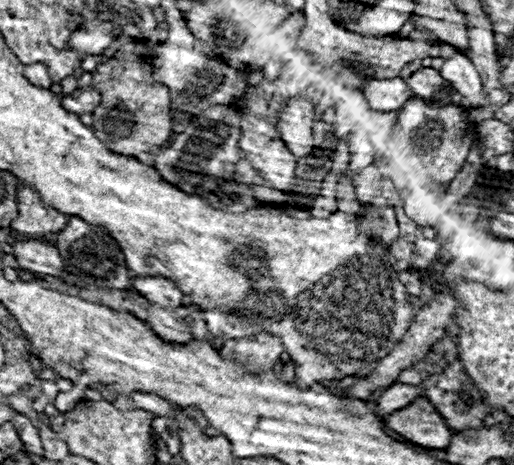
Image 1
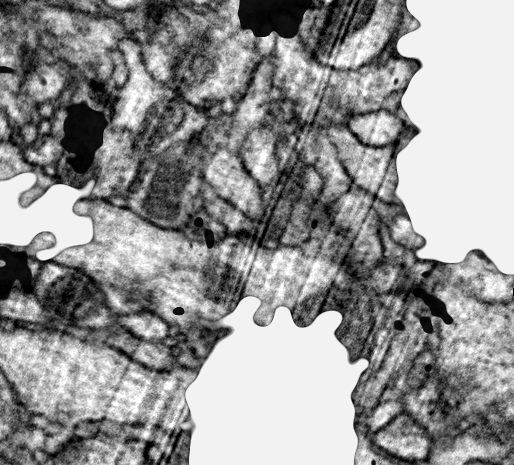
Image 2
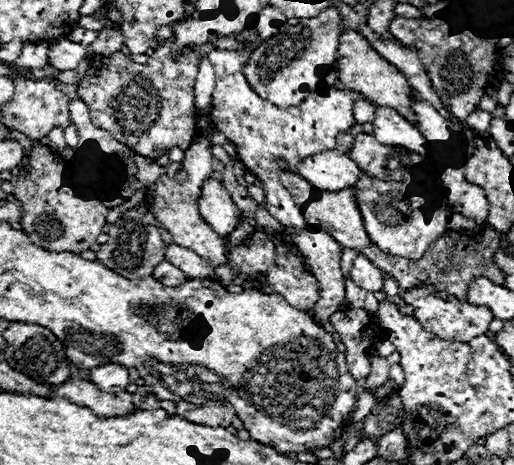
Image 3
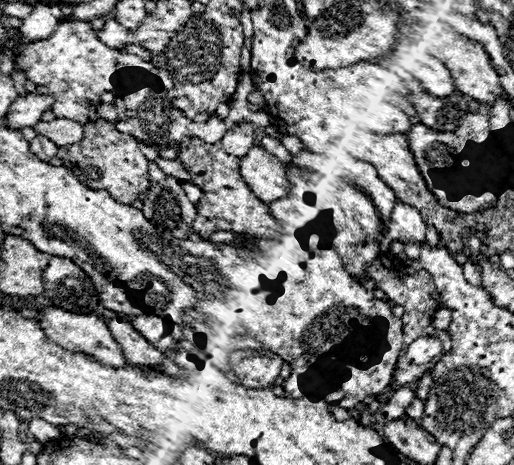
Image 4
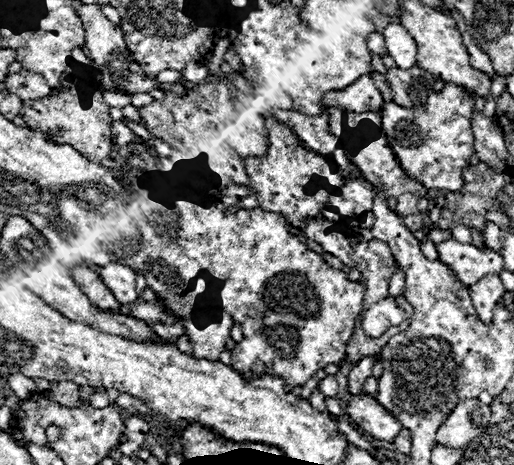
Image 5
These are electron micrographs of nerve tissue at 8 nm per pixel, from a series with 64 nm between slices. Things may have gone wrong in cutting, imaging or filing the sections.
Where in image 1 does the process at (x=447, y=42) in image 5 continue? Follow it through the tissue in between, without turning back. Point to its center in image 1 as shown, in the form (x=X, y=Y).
(x=434, y=9)

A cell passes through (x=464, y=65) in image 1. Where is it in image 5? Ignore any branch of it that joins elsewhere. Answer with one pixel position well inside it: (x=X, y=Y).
(x=400, y=44)

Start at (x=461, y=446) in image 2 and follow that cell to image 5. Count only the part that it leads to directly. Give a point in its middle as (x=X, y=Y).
(x=468, y=419)

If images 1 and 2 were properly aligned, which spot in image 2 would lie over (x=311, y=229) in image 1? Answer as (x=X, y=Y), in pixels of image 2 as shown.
(x=282, y=258)

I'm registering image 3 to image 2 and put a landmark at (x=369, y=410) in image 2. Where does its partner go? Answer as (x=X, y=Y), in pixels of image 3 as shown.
(x=340, y=454)

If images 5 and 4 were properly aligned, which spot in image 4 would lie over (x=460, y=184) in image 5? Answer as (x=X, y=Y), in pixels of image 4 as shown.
(x=500, y=206)

